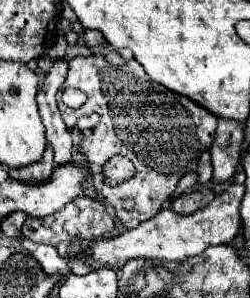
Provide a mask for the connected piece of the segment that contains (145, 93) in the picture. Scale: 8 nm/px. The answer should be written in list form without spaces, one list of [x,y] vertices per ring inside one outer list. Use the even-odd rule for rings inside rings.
[[[101,55],[89,57],[75,57],[69,61],[69,75],[63,83],[63,89],[75,87],[87,95],[87,103],[83,105],[87,111],[99,113],[103,119],[93,129],[99,133],[99,153],[83,153],[85,161],[89,163],[91,185],[97,193],[97,199],[105,201],[115,209],[117,221],[125,229],[133,229],[139,223],[151,219],[159,213],[161,205],[173,195],[177,183],[183,175],[195,173],[197,163],[203,151],[207,151],[213,143],[213,135],[217,129],[217,117],[211,115],[207,109],[199,107],[191,99],[177,95],[173,91],[157,91],[161,89],[153,83],[143,71],[137,75],[119,77],[111,71],[109,63]],[[115,155],[129,157],[137,169],[135,177],[119,187],[103,185],[103,163]],[[131,197],[135,201],[135,211],[123,217],[121,199]]]

